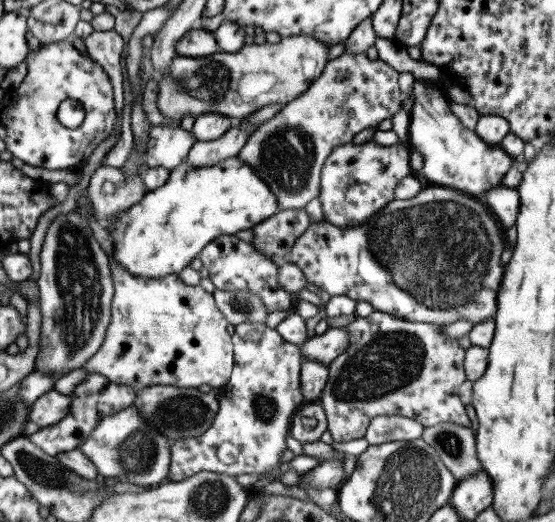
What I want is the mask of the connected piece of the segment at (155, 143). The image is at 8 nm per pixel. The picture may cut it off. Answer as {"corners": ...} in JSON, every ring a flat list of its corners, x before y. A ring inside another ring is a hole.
{"corners":[[179,124,150,126,145,147,146,165,172,170,185,160,194,139,193,134,183,130]]}

